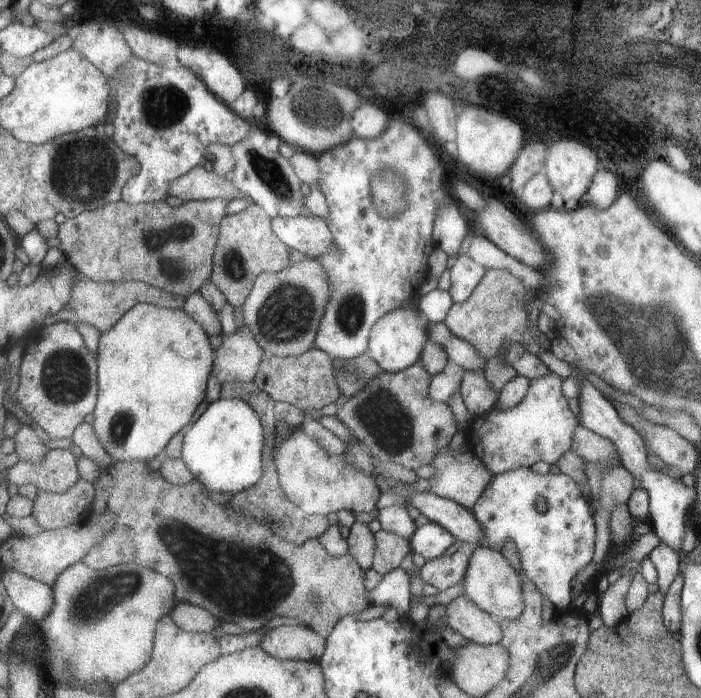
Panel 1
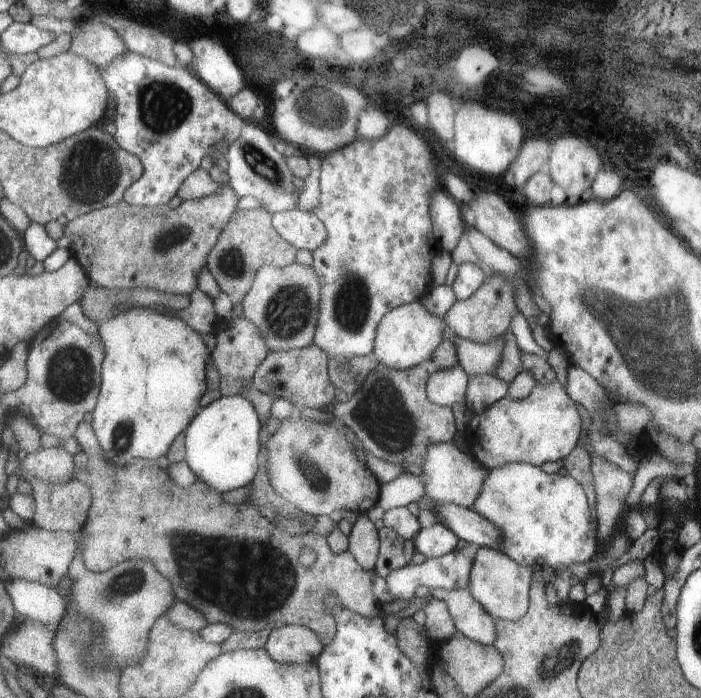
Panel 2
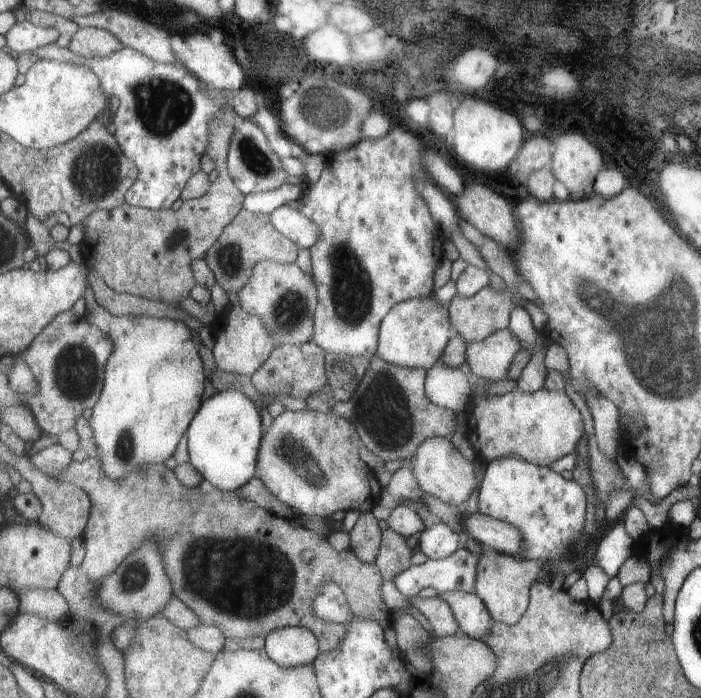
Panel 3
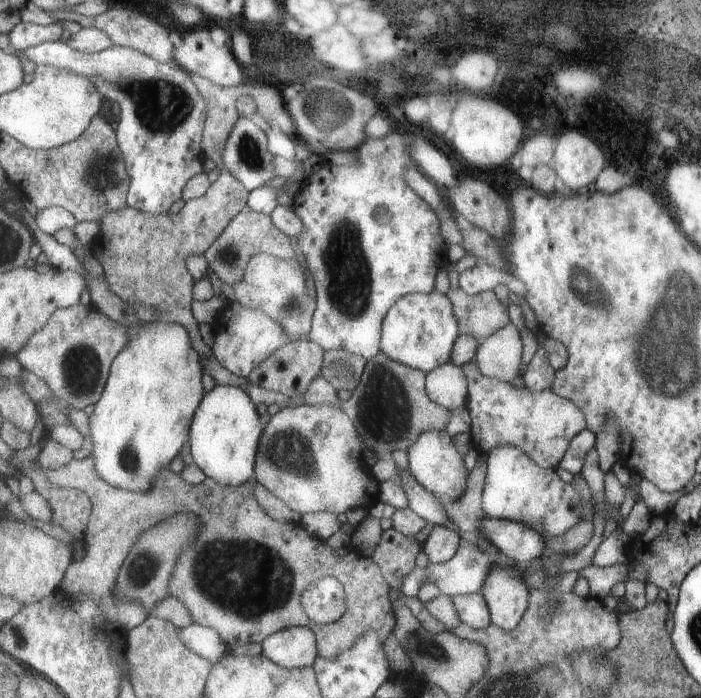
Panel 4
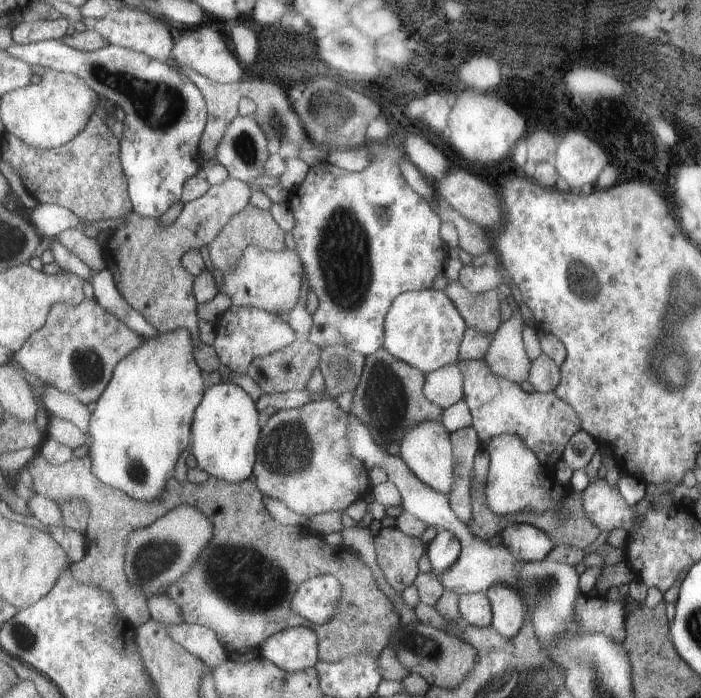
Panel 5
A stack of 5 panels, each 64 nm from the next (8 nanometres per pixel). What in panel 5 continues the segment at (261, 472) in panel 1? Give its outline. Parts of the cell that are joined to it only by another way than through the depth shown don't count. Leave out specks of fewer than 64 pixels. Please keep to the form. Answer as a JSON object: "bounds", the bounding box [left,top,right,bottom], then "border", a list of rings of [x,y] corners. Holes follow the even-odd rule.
{"bounds":[191,382,263,484],"border":[[[219,382],[217,386],[207,388],[205,400],[195,414],[191,446],[193,456],[199,460],[199,468],[231,484],[253,480],[259,460],[259,442],[263,438],[259,420],[259,404],[243,386]]]}

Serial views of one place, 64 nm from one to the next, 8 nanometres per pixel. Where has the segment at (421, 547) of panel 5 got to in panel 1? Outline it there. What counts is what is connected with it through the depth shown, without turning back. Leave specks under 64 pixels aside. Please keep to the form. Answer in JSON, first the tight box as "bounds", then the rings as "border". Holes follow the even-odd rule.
{"bounds":[373,530,413,576],"border":[[[381,530],[375,534],[375,538],[377,538],[377,550],[375,550],[373,568],[379,572],[379,576],[387,576],[387,574],[399,570],[405,556],[409,552],[413,554],[411,540],[399,536],[399,534]]]}

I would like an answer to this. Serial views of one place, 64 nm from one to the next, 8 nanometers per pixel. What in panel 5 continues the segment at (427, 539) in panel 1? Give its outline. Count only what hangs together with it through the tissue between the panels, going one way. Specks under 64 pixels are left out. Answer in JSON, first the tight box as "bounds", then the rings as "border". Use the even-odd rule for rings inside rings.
{"bounds":[429,530,463,572],"border":[[[439,530],[429,546],[429,558],[433,560],[433,568],[439,572],[451,570],[455,562],[459,562],[459,556],[463,554],[463,542],[461,538],[451,530]]]}

